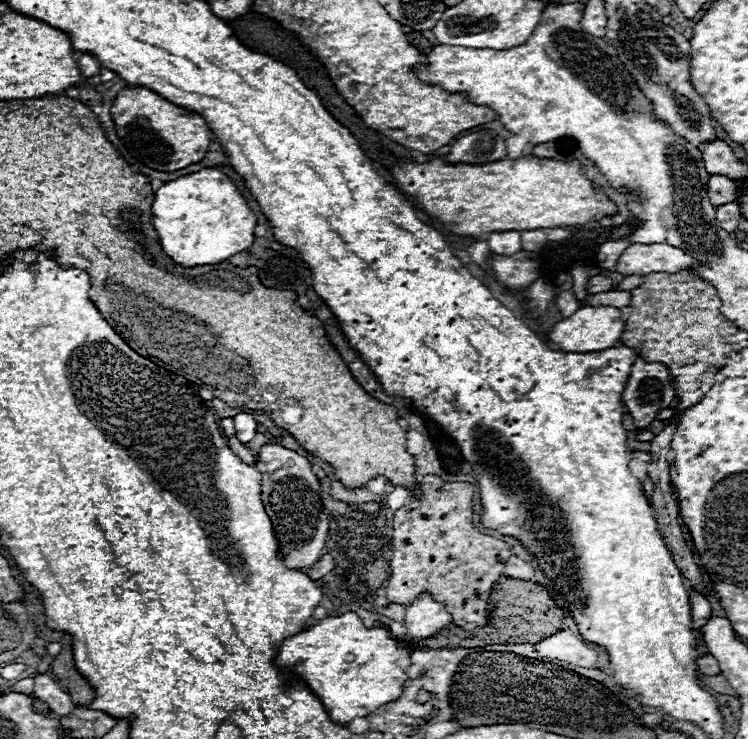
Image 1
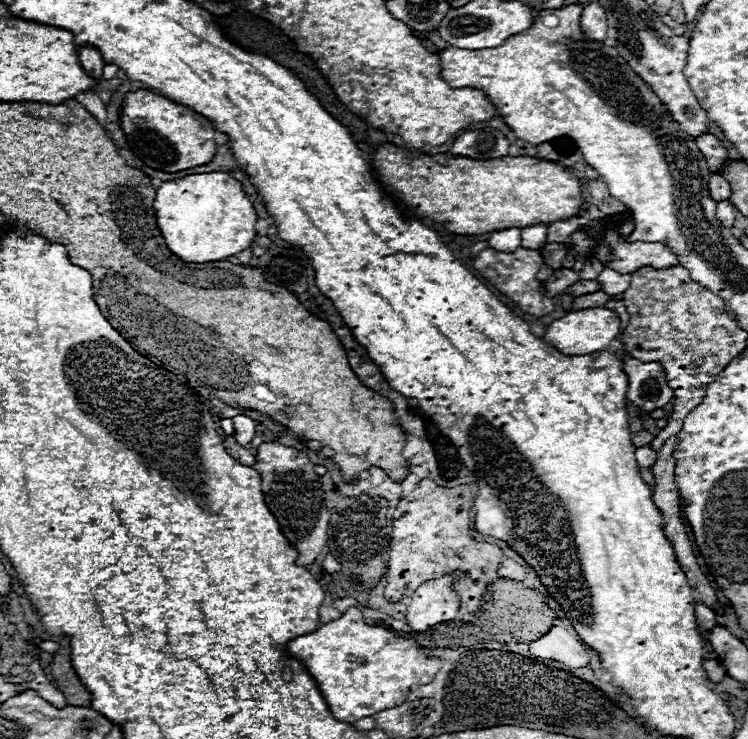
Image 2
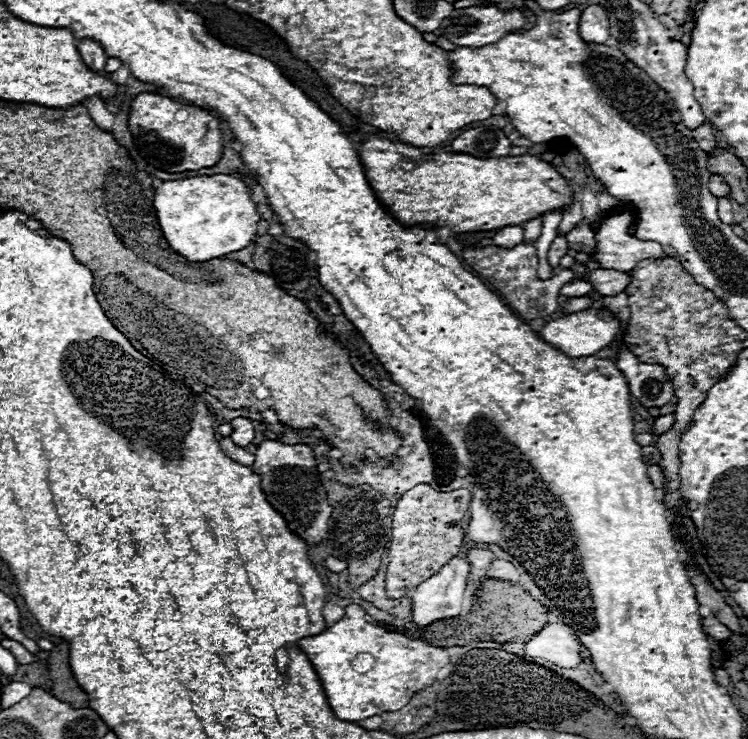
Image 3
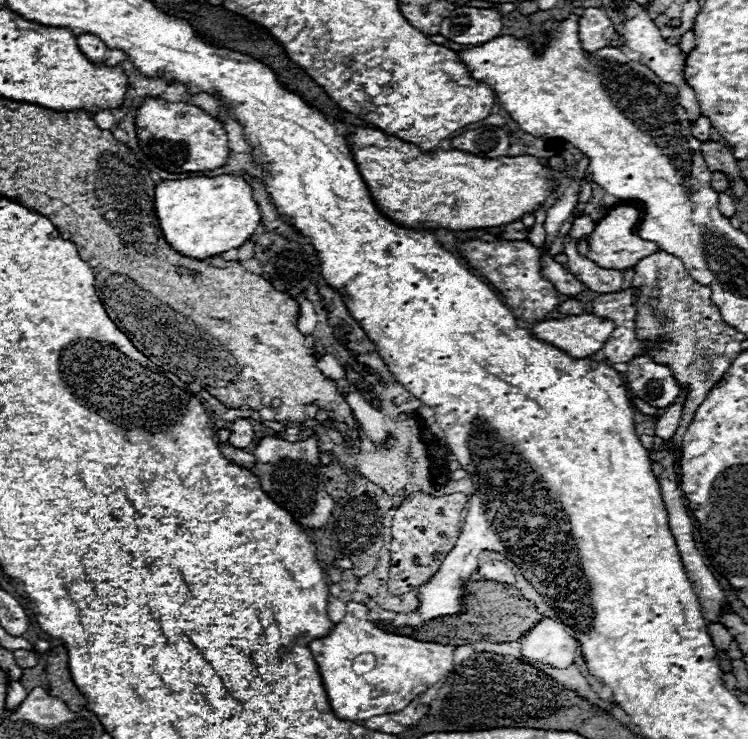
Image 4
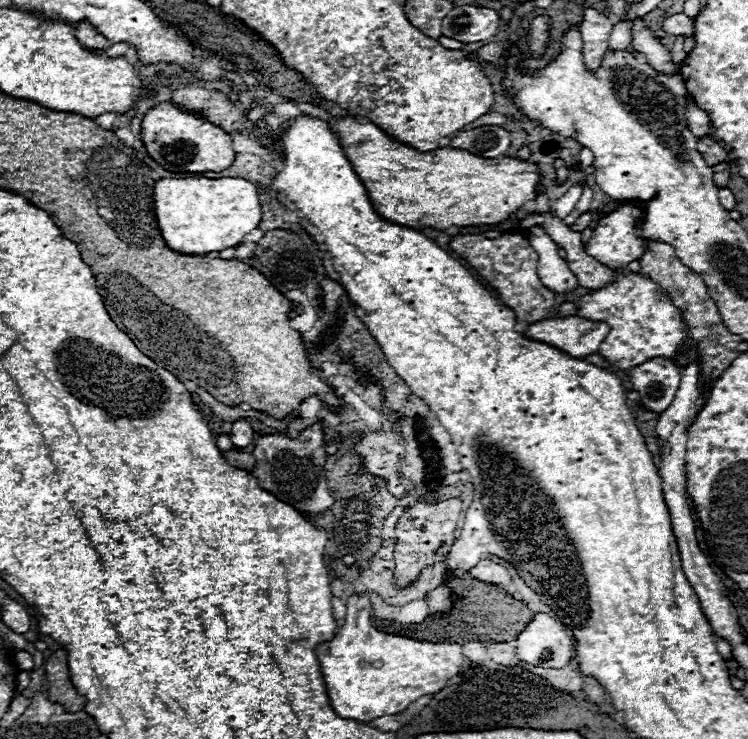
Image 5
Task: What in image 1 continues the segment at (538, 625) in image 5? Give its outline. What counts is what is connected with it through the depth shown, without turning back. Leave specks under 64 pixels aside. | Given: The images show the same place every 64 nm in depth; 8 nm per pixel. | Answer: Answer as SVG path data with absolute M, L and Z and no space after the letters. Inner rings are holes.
M558 630L550 638L544 638L534 646L536 652L544 658L556 658L574 666L596 668L596 650L570 630Z

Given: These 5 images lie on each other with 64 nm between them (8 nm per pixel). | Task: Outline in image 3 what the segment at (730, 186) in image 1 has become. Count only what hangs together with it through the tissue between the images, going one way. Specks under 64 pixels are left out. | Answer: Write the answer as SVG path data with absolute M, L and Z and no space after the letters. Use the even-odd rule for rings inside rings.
M712 174L712 178L710 178L710 190L712 190L712 194L716 194L718 198L730 194L730 186L726 184L726 180L724 180L720 174Z

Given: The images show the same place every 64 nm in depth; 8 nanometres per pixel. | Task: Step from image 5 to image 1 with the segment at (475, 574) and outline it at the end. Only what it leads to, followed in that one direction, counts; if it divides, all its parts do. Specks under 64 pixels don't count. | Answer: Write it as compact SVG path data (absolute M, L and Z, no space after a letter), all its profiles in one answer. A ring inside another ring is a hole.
M510 556L506 566L504 566L504 576L512 576L512 578L532 578L534 576L534 568L526 562L522 562L516 556Z

